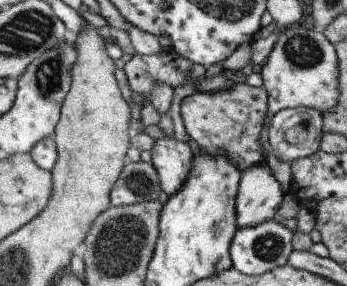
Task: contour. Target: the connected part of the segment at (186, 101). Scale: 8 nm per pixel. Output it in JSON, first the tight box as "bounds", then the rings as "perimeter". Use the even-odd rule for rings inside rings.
{"bounds":[180,83,270,172],"perimeter":[[[233,83],[223,91],[195,91],[182,99],[180,114],[186,133],[195,140],[205,153],[229,157],[241,172],[257,163],[262,163],[265,150],[261,144],[261,133],[270,113],[267,89]]]}

